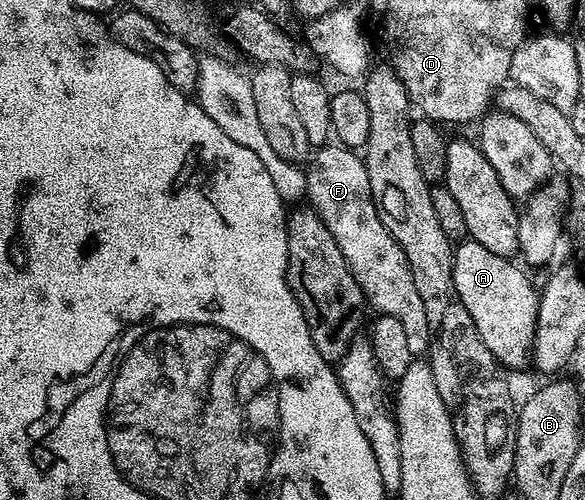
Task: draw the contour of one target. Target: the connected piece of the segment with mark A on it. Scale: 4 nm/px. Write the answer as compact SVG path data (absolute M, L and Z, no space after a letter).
M467 238L454 245L453 282L457 286L457 294L469 310L469 318L473 318L473 326L477 326L477 334L481 334L481 342L489 346L504 369L528 367L531 359L531 347L535 337L535 322L539 309L539 292L531 284L531 277L522 272L514 263L514 259L493 254L493 250L485 250L476 240Z

